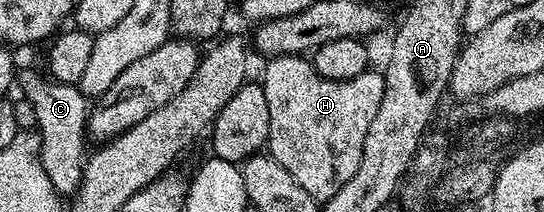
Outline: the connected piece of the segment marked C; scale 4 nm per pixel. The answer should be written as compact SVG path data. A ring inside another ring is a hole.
M21 68L16 81L23 89L24 98L34 109L36 131L40 135L40 158L46 175L54 183L54 191L61 195L75 194L84 177L84 163L88 158L84 147L90 112L87 97L79 86L62 84L46 77L44 79L32 69Z

